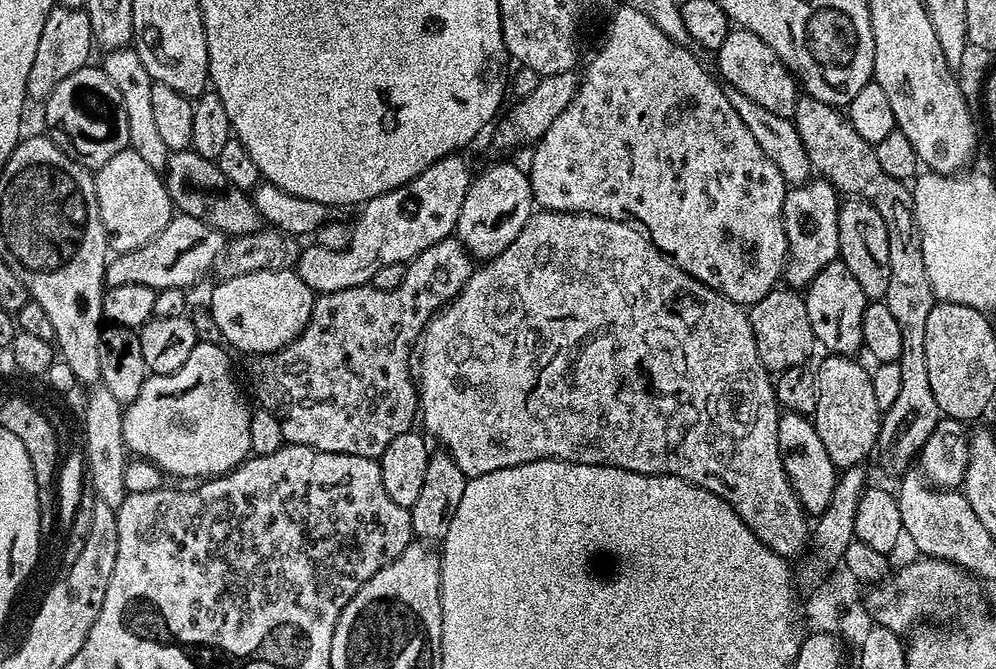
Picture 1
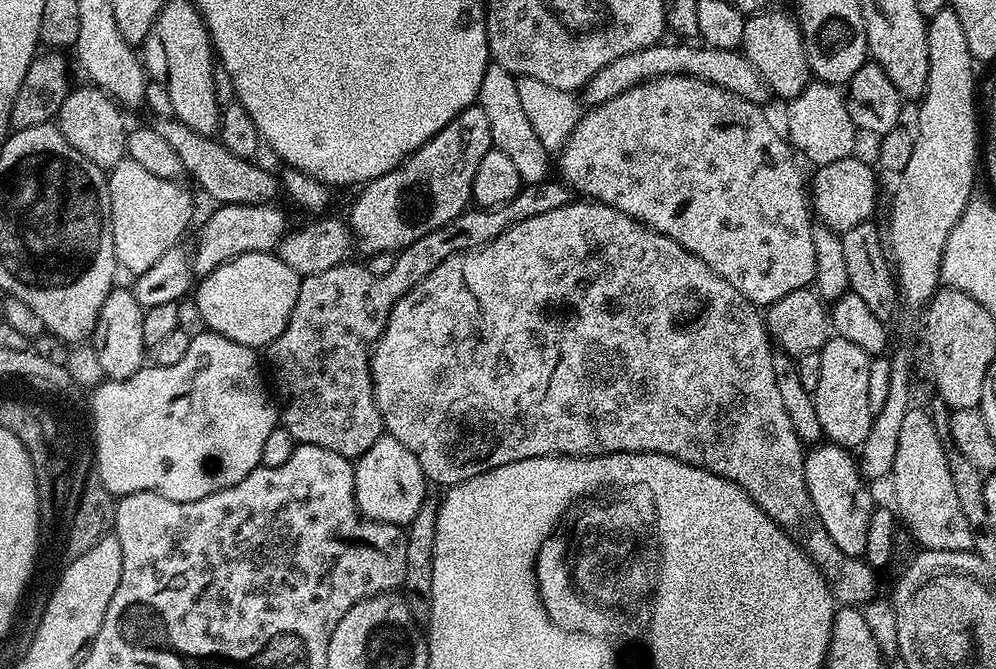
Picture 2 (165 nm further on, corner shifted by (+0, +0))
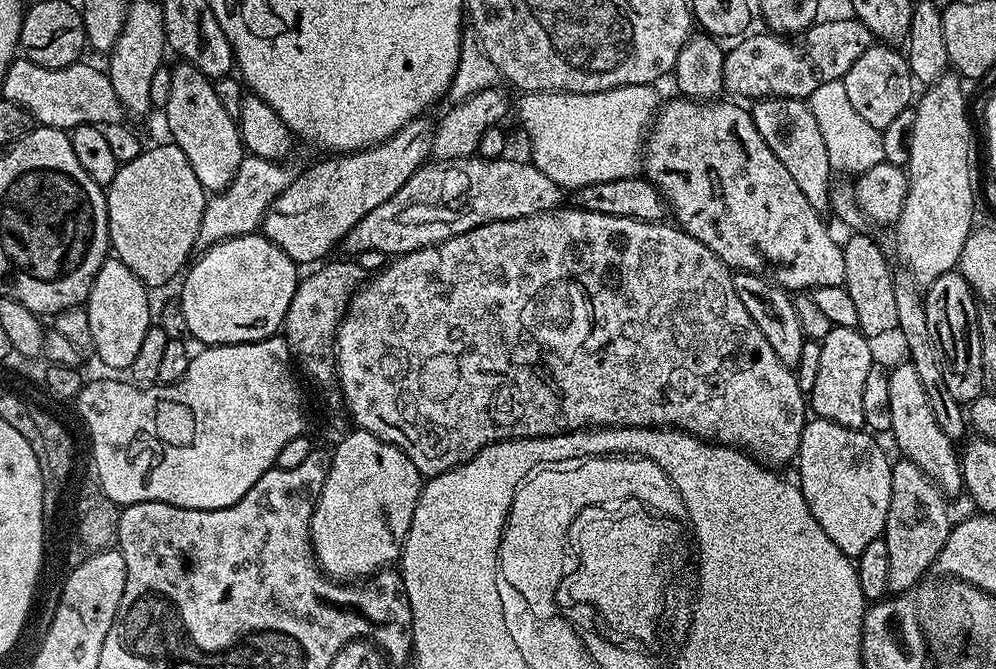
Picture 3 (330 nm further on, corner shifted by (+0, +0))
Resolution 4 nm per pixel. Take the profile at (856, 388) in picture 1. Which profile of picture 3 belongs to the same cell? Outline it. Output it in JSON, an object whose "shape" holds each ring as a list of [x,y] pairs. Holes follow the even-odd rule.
{"shape":[[[833,328],[826,338],[820,341],[822,354],[818,365],[818,379],[810,393],[810,408],[817,417],[829,420],[838,426],[864,428],[862,414],[862,386],[866,383],[866,374],[874,363],[872,356],[873,341],[859,328]]]}

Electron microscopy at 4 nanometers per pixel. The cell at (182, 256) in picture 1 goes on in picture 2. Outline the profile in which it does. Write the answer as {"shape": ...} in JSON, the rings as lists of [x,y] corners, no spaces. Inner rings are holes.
{"shape":[[[221,204],[213,207],[212,217],[204,224],[200,237],[196,240],[196,252],[191,253],[192,270],[197,277],[209,276],[227,260],[238,258],[247,252],[272,252],[280,245],[290,223],[284,212],[270,204]]]}

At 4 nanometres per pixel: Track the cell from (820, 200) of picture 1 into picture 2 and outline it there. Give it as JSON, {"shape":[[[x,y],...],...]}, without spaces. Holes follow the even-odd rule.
{"shape":[[[853,154],[838,158],[838,162],[826,162],[815,169],[810,176],[810,208],[815,219],[830,230],[844,233],[854,230],[854,226],[871,221],[872,211],[876,208],[876,172],[877,169],[859,160]],[[876,171],[876,172],[875,172]]]}

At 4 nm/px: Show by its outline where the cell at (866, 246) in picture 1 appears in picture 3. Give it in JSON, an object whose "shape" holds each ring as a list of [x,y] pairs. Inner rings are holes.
{"shape":[[[852,234],[848,241],[843,241],[844,261],[846,262],[846,278],[844,289],[854,302],[854,311],[858,313],[858,328],[865,336],[877,338],[887,332],[897,331],[898,309],[894,303],[894,271],[888,266],[888,258],[880,249],[876,240],[868,236]]]}

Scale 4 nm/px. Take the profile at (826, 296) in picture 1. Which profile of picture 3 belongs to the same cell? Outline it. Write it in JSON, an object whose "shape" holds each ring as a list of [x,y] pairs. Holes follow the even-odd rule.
{"shape":[[[770,96],[767,100],[758,100],[751,105],[754,126],[758,126],[758,134],[774,150],[774,158],[786,166],[790,178],[798,185],[798,190],[806,194],[806,202],[814,206],[814,210],[824,214],[829,211],[828,199],[834,173],[830,166],[830,157],[826,155],[826,142],[818,130],[818,122],[814,122],[814,114],[807,103],[794,98],[778,98]]]}

